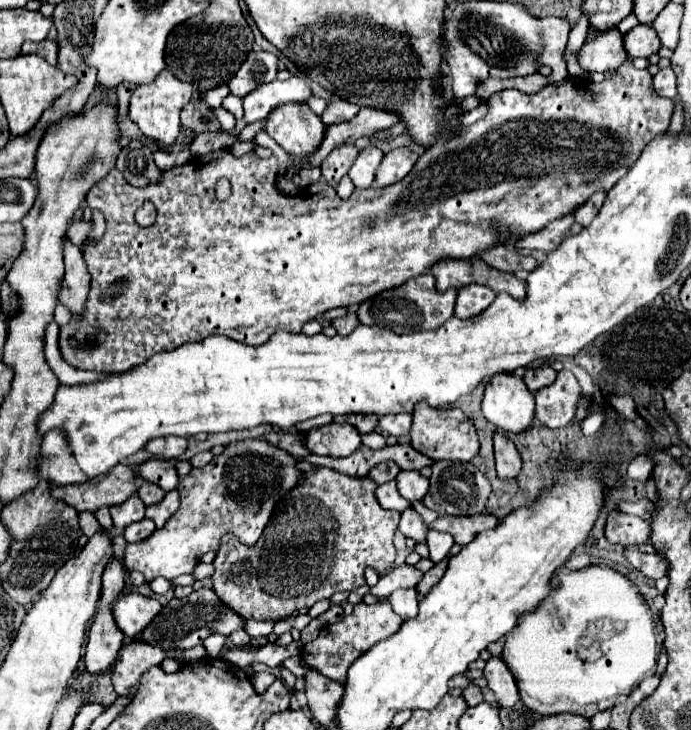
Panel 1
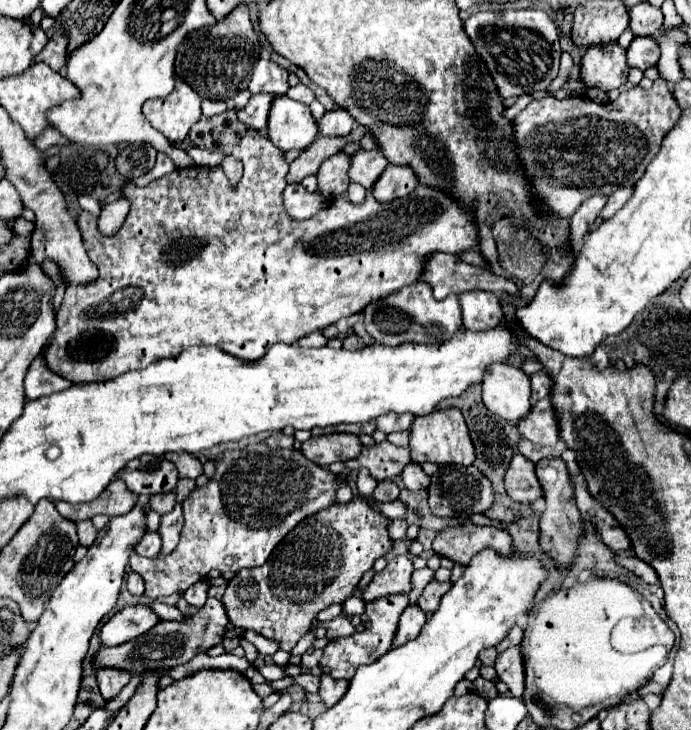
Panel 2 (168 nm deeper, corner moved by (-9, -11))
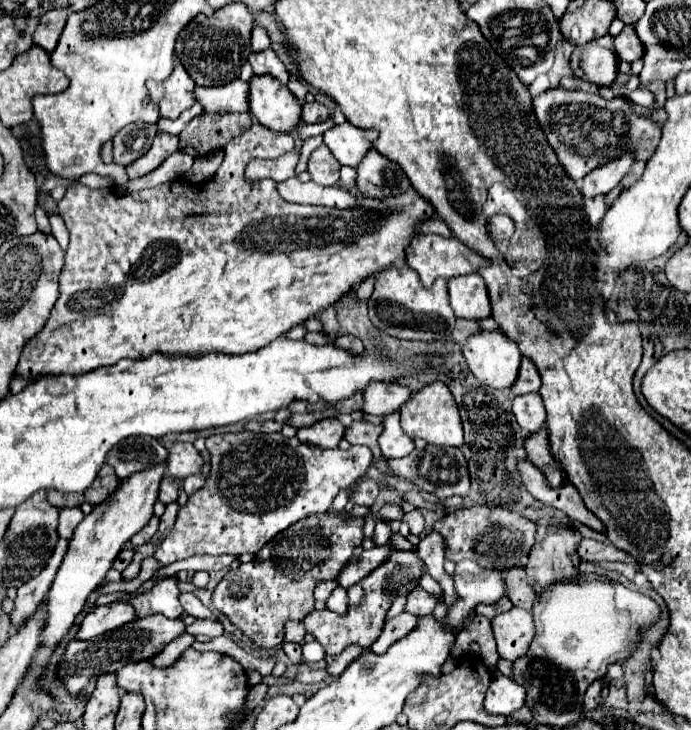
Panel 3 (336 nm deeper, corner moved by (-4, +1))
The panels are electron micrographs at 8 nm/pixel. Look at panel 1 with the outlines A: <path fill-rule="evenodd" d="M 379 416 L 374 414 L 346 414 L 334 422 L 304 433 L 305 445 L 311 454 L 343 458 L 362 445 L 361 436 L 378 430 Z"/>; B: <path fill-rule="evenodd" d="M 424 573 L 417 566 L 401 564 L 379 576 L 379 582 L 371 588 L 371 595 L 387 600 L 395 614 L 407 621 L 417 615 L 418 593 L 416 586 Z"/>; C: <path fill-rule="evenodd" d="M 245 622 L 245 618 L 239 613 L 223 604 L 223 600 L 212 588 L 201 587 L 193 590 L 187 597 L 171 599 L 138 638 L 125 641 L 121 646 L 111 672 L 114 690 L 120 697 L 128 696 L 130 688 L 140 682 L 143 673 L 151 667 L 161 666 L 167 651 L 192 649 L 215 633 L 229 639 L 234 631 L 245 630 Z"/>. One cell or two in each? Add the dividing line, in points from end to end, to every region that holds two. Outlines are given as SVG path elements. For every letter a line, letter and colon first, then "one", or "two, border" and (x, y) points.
A: two, border (334, 422), (348, 422), (362, 433)
B: two, border (415, 588), (397, 588), (384, 598)
C: two, border (138, 638), (160, 647), (165, 652)

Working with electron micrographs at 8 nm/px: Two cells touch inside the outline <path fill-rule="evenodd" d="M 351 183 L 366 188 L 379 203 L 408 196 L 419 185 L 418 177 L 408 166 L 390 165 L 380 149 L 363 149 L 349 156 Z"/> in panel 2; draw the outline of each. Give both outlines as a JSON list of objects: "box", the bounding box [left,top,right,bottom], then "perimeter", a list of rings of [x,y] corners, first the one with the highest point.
[{"box":[348,149,388,192],"perimeter":[[[363,149],[349,156],[348,176],[351,183],[358,183],[369,192],[372,185],[388,166],[388,160],[380,149]]]},{"box":[370,163,418,203],"perimeter":[[[388,163],[370,193],[377,202],[387,203],[408,196],[418,185],[418,177],[410,167]]]}]

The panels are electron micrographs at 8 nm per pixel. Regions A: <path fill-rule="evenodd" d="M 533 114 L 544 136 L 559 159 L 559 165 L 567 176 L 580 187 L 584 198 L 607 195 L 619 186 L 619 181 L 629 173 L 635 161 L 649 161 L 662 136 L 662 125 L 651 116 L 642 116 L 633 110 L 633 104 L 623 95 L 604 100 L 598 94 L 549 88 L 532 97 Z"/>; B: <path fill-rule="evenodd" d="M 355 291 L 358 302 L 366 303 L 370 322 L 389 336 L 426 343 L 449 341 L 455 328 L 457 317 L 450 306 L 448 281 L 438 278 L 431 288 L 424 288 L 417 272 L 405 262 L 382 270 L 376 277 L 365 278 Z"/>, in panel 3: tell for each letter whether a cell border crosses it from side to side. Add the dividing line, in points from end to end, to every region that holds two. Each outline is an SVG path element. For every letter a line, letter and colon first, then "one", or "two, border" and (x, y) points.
A: two, border (635, 160), (628, 153), (622, 154), (603, 166), (596, 167), (577, 184)
B: two, border (376, 277), (373, 284), (374, 288), (365, 302)

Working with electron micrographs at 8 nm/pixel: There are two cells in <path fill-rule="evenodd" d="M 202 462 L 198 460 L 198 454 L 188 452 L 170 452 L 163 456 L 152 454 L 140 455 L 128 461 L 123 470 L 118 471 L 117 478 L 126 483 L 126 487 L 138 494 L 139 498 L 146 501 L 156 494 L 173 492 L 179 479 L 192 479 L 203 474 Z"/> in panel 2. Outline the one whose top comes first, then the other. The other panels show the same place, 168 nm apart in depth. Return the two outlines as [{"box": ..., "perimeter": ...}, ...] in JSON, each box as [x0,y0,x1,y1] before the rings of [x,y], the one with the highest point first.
[{"box":[163,452,203,481],"perimeter":[[[170,452],[163,455],[163,457],[175,464],[179,479],[192,479],[194,481],[195,478],[203,474],[203,464],[198,460],[198,454]]]},{"box":[117,455,179,501],"perimeter":[[[140,455],[128,461],[117,478],[126,483],[126,487],[146,501],[156,494],[173,492],[179,475],[173,462],[163,456]]]}]

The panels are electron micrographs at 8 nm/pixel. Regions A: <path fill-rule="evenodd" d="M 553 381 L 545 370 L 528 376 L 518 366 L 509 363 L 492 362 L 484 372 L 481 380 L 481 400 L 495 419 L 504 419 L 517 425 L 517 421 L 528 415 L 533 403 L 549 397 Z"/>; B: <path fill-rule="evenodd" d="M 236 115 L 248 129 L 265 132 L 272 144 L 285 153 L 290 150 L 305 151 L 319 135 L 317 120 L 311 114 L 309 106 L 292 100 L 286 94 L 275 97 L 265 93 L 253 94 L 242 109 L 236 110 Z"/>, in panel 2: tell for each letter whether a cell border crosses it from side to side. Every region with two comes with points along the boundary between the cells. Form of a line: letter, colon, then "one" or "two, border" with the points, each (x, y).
A: two, border (529, 376), (530, 400), (532, 403)
B: two, border (275, 97), (267, 112), (265, 132)

